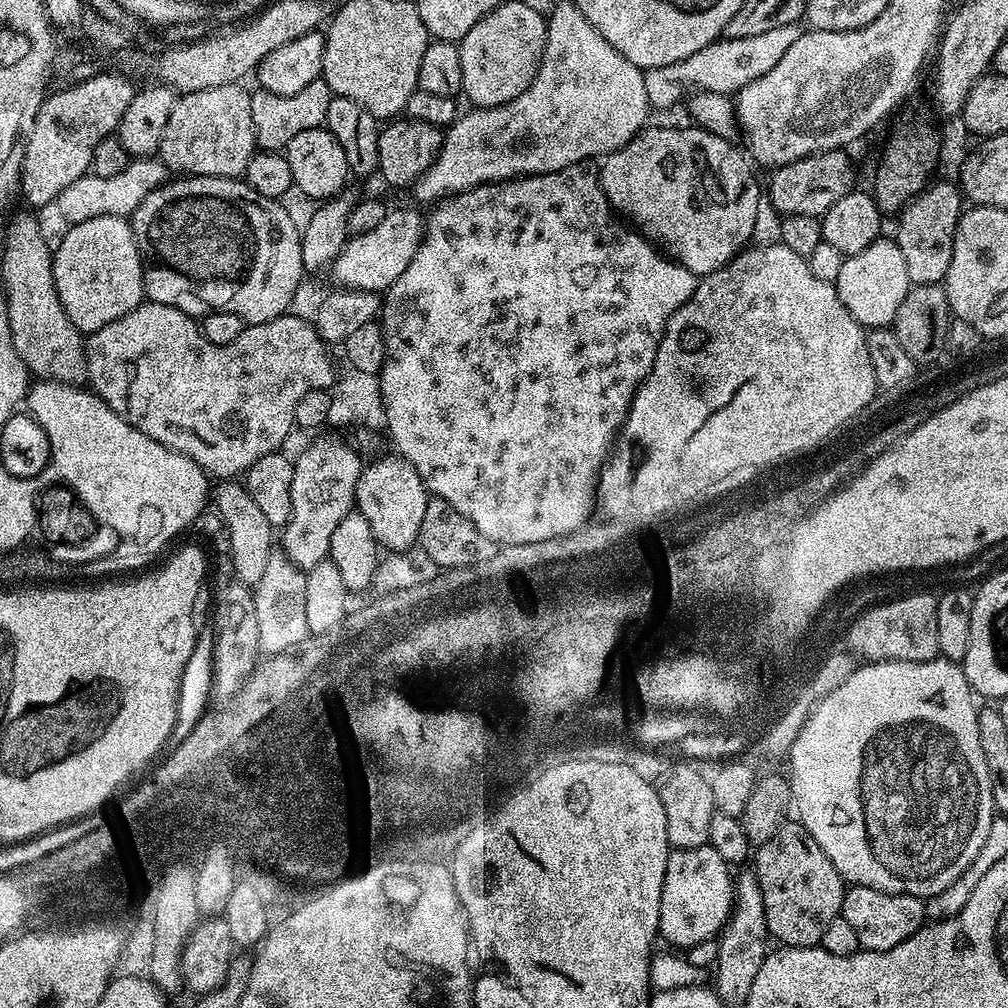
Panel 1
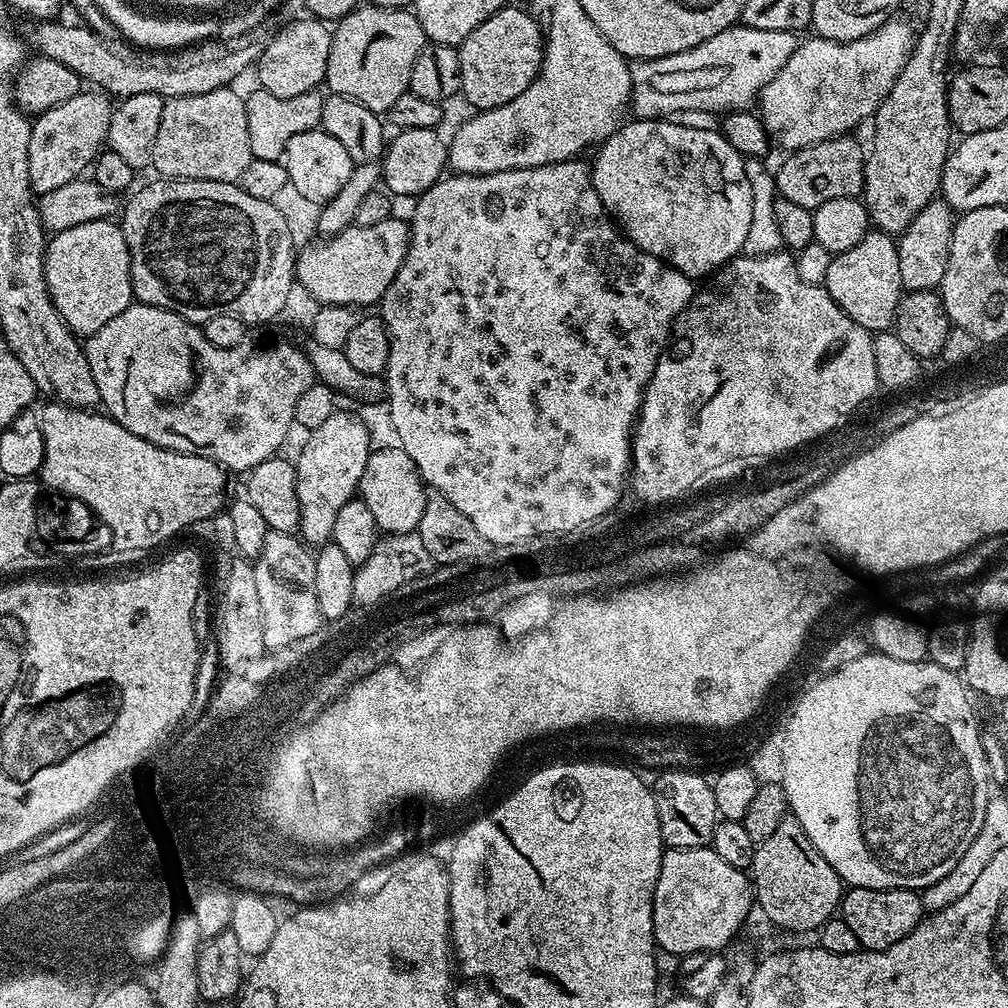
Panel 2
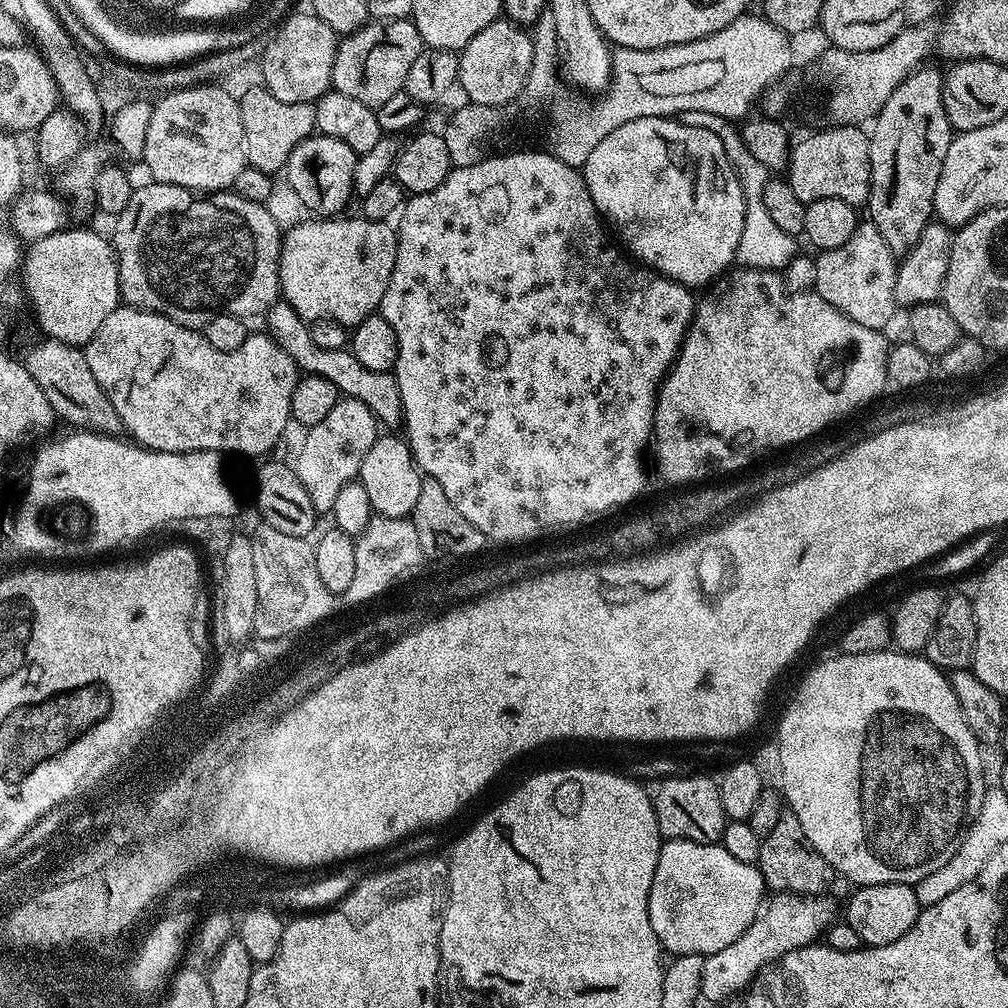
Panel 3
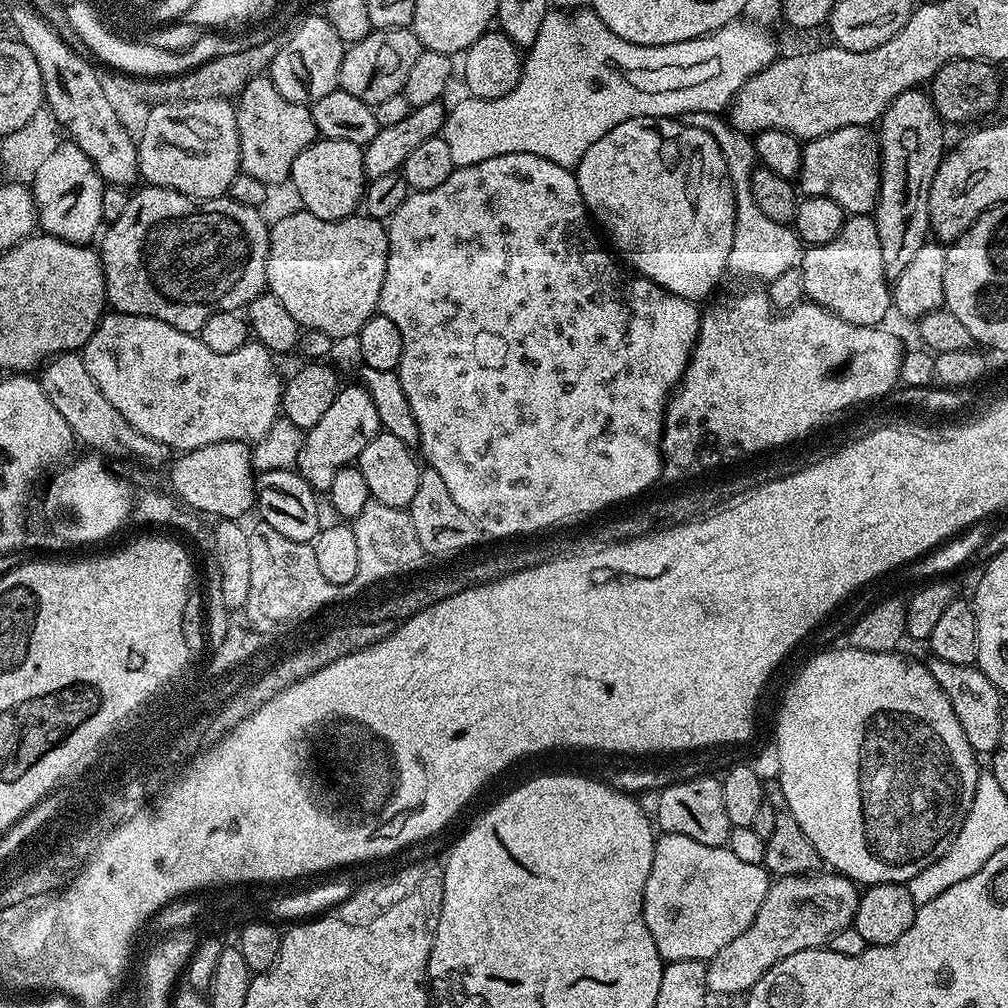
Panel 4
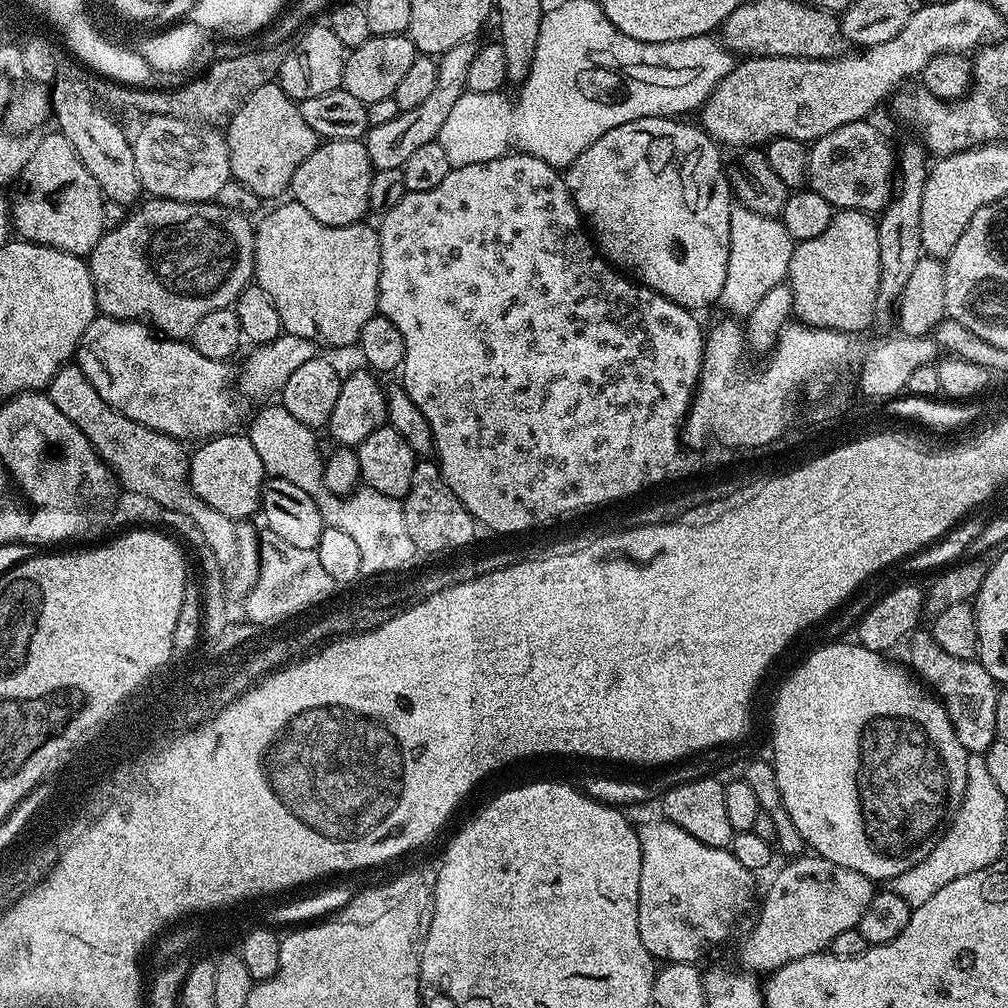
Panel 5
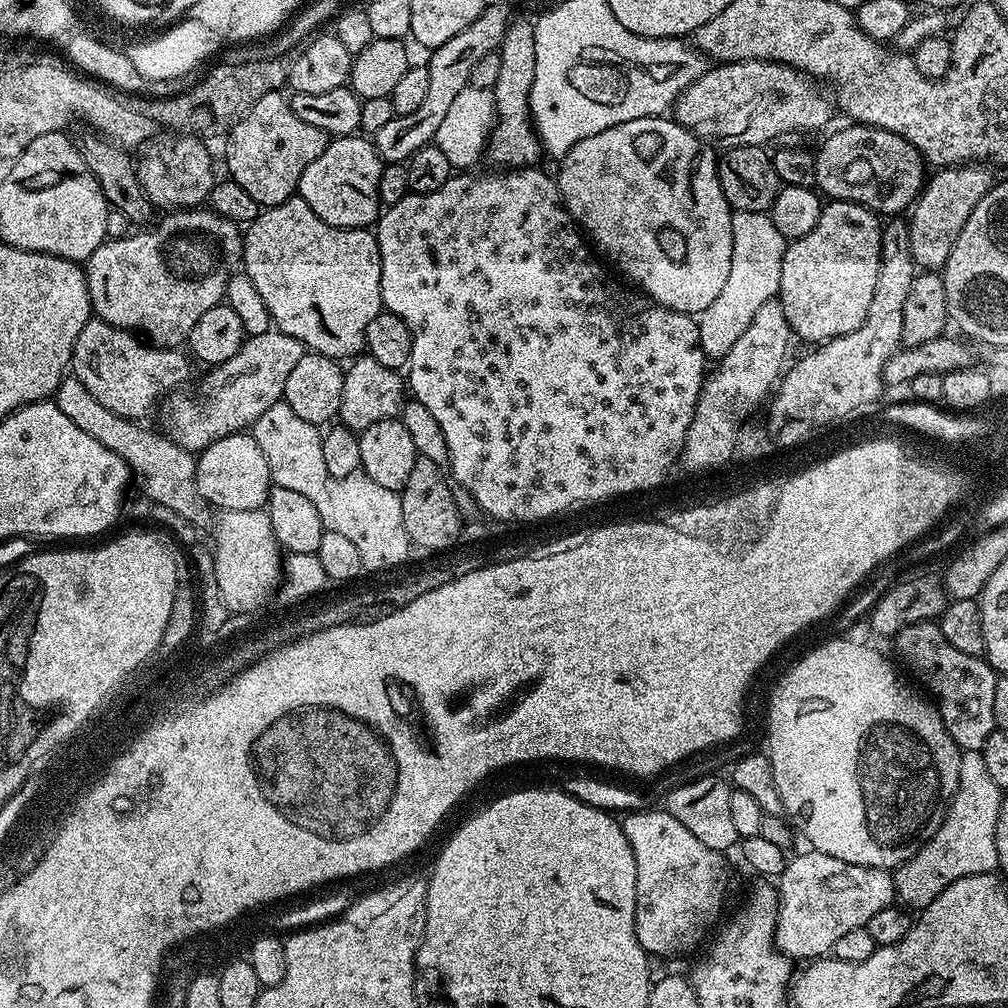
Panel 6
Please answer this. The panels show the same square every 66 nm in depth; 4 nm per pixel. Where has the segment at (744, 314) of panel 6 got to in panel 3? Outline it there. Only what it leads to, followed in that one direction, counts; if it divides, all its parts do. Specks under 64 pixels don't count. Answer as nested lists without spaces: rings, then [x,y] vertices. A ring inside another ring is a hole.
[[[686,110],[679,113],[679,120],[686,126],[698,126],[702,130],[710,130],[722,142],[726,150],[726,158],[730,158],[730,166],[735,170],[738,182],[742,186],[742,194],[746,202],[746,222],[742,222],[742,238],[738,238],[736,260],[745,268],[762,268],[775,272],[788,267],[788,263],[798,255],[797,237],[791,236],[770,218],[763,202],[763,190],[766,189],[770,173],[746,146],[740,137],[740,129],[733,121],[722,118],[718,114],[710,114],[707,110]]]

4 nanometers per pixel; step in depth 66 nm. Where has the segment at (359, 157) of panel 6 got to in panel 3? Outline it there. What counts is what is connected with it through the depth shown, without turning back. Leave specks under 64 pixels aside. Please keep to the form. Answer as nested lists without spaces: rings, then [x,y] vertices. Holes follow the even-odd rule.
[[[313,134],[307,136],[294,150],[288,159],[286,175],[292,192],[309,208],[309,213],[319,214],[324,218],[332,218],[343,213],[348,199],[353,199],[354,166],[358,153],[350,150],[346,142],[338,142],[338,138]]]

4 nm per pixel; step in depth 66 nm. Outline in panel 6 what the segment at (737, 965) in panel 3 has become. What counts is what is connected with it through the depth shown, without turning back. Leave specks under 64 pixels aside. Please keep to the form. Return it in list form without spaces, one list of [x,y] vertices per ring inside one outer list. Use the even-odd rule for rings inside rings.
[[[807,851],[793,860],[791,857],[784,865],[784,873],[778,878],[780,909],[776,919],[776,946],[793,962],[811,962],[827,957],[835,949],[838,938],[843,938],[850,930],[867,926],[878,910],[893,907],[897,899],[896,882],[889,869],[854,866],[842,862],[842,858],[830,858],[830,854]]]

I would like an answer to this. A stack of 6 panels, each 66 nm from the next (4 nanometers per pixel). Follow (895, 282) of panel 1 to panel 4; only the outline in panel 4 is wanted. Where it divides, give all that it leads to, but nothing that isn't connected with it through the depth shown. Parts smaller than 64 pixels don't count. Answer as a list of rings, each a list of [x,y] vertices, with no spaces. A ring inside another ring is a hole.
[[[849,215],[844,221],[842,230],[833,240],[826,242],[825,244],[813,244],[801,255],[800,262],[798,265],[800,273],[802,274],[802,282],[804,283],[804,294],[805,297],[811,303],[817,304],[818,306],[826,309],[828,312],[833,312],[838,318],[842,318],[846,322],[854,322],[854,326],[870,326],[871,328],[883,325],[884,319],[887,318],[888,312],[890,316],[890,309],[892,308],[892,294],[890,291],[890,281],[887,276],[884,275],[882,270],[882,246],[878,242],[878,230],[876,229],[876,221],[871,215],[867,216],[854,216]]]

